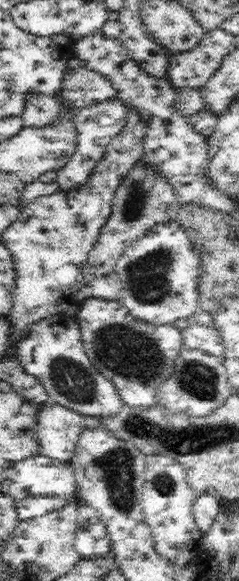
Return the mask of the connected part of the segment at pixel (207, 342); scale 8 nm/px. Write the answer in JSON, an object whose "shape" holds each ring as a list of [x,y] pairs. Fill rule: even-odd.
{"shape":[[[194,312],[187,318],[188,324],[179,330],[182,336],[182,349],[196,349],[206,355],[223,356],[223,343],[214,327],[213,315]]]}

